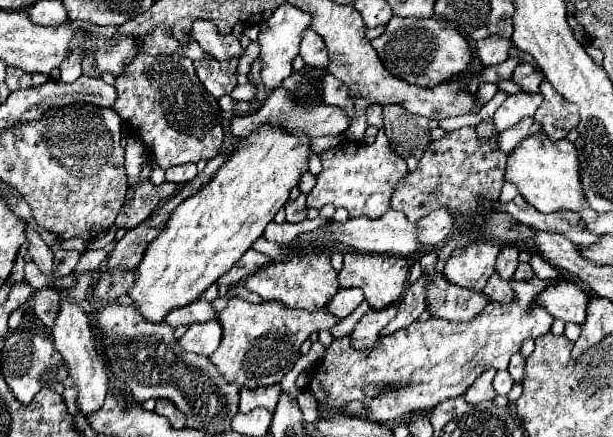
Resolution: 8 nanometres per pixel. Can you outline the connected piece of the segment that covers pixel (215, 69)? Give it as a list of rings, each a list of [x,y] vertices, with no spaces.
[[[214,59],[194,61],[198,79],[216,99],[222,95],[230,95],[232,89],[236,87],[236,65],[238,65],[236,59],[232,59],[232,63],[220,63]]]

